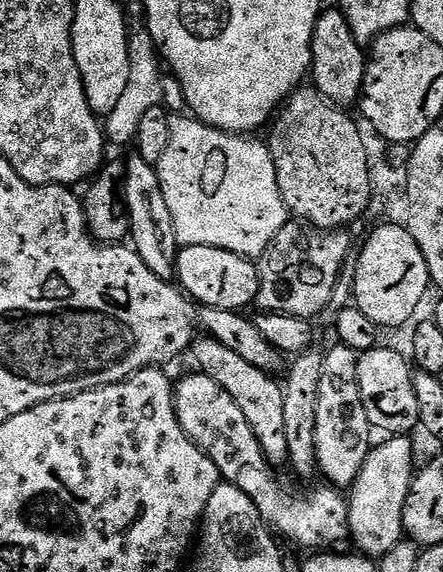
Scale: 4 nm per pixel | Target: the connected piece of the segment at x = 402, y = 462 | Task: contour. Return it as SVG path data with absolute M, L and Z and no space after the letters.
M390 437L383 445L375 444L371 448L366 462L362 464L362 470L358 472L358 478L352 486L352 525L350 533L354 541L359 545L357 548L366 555L385 555L396 547L396 543L404 540L404 509L408 503L410 488L414 482L416 464L414 465L414 445L406 437Z

